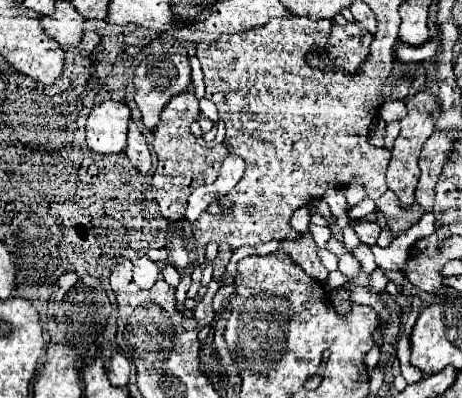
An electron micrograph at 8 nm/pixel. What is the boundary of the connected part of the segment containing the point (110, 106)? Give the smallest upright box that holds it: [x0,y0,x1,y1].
[86,101,130,153]

